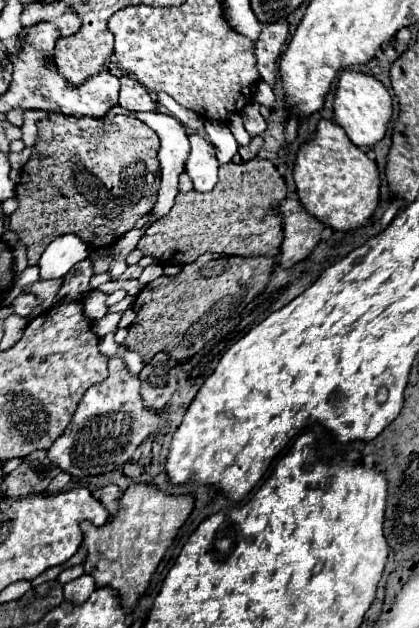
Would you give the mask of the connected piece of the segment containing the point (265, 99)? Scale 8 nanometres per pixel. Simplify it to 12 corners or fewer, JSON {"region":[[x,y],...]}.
{"region":[[258,80],[254,100],[274,108],[274,92],[264,80]]}

